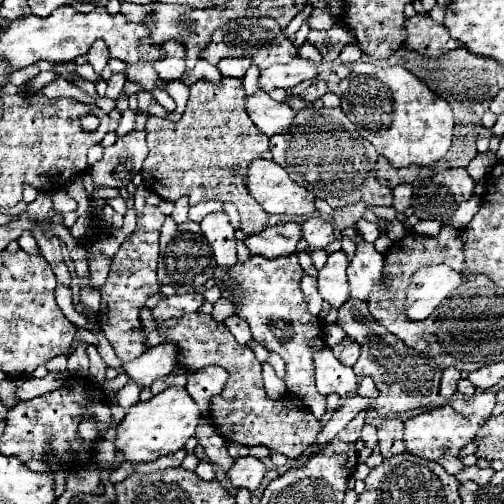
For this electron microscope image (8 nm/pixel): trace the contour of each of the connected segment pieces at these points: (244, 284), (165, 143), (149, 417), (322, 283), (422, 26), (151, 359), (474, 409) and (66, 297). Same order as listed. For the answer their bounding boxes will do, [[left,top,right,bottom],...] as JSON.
[[215,255,325,417],[143,79,269,235],[115,387,201,461],[317,251,349,309],[405,13,461,55],[123,343,179,389],[405,395,493,461],[55,285,101,330]]

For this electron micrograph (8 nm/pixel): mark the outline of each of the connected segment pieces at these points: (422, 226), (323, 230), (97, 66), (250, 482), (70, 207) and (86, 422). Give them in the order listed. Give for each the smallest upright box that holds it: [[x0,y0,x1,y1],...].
[[416,220,442,237],[301,217,335,249],[87,39,109,73],[227,455,267,491],[51,189,77,213],[79,417,97,441]]

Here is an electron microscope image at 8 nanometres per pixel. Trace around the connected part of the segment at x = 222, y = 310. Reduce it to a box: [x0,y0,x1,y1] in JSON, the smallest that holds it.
[213,299,235,321]

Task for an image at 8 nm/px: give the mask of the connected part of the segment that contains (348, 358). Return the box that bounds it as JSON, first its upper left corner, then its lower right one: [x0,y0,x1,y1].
[333,337,359,365]

